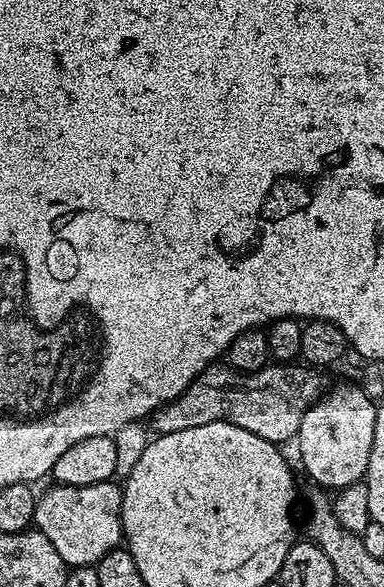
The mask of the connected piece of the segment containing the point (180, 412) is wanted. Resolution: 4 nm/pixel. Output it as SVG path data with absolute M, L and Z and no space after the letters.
M212 364L181 392L177 400L159 407L149 419L149 425L155 429L156 435L169 432L185 432L185 428L201 428L201 424L213 424L224 422L225 424L237 424L237 428L245 428L245 432L253 432L253 436L261 436L261 440L269 440L276 444L284 444L298 435L301 428L301 420L305 412L318 402L324 393L323 378L318 369L306 364L268 364L252 374L240 374L226 364Z

